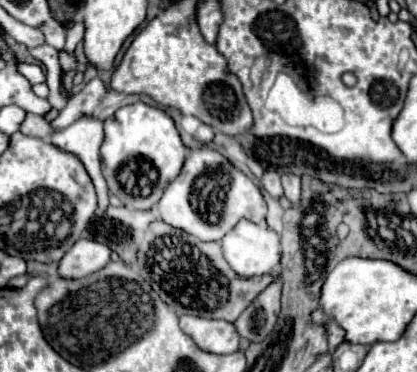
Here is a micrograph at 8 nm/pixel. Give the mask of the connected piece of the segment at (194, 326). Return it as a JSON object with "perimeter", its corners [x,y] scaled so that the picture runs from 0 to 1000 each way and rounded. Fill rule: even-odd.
{"perimeter":[[[441,847],[432,879],[456,901],[470,927],[499,949],[561,949],[576,933],[576,901],[561,874],[537,858],[484,858]]]}

